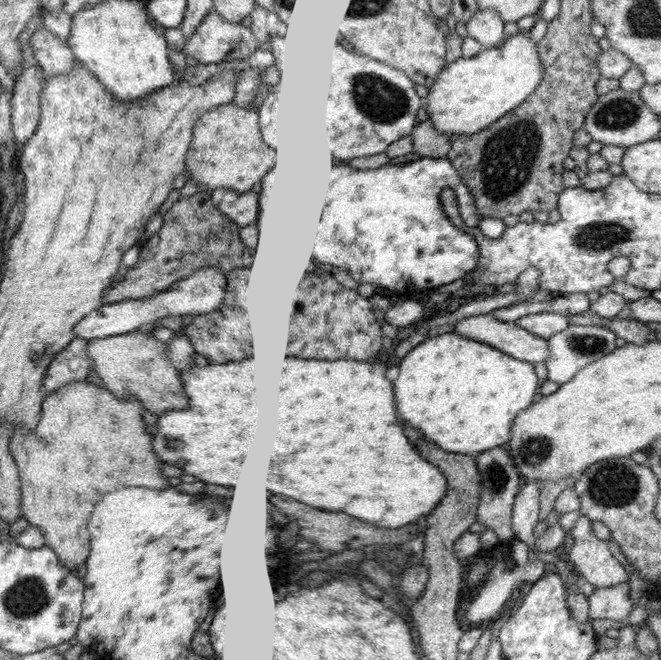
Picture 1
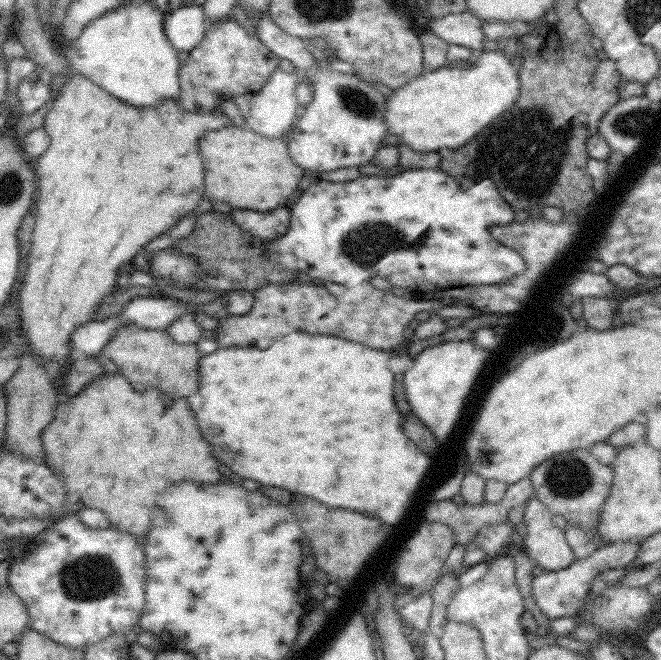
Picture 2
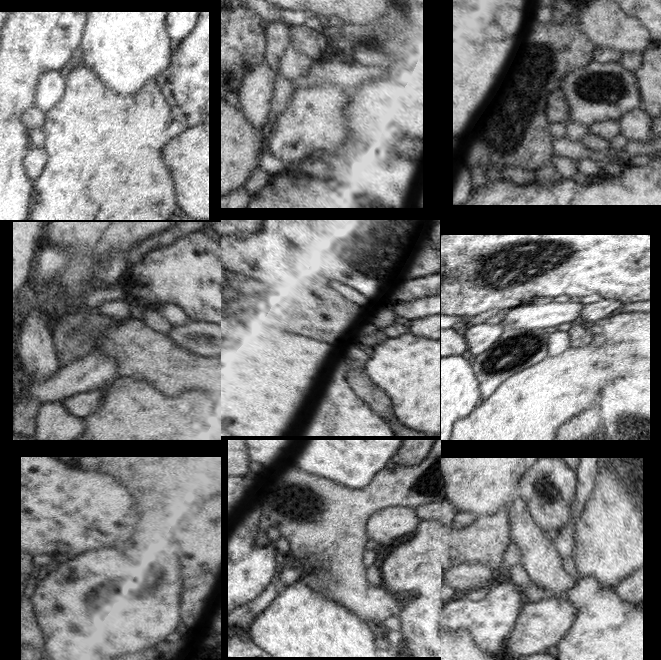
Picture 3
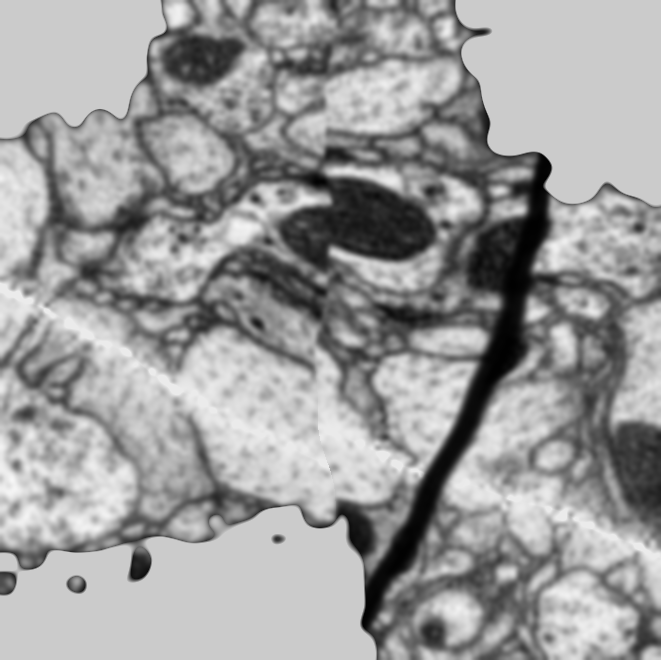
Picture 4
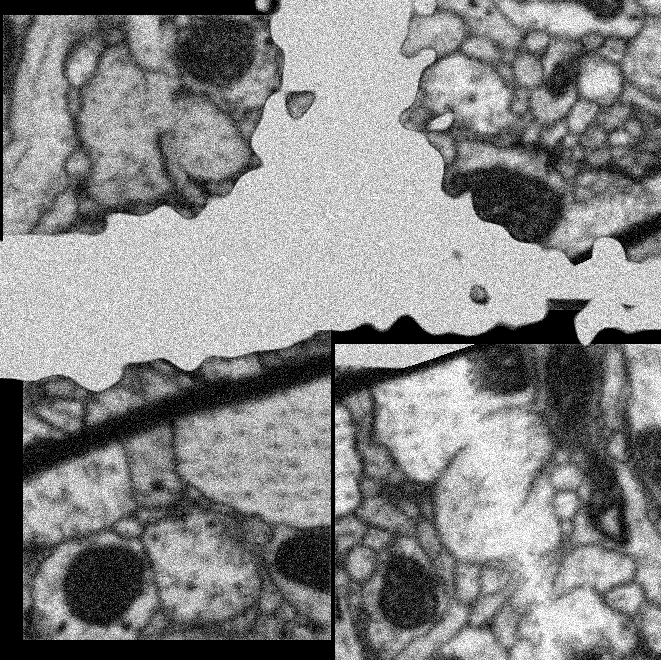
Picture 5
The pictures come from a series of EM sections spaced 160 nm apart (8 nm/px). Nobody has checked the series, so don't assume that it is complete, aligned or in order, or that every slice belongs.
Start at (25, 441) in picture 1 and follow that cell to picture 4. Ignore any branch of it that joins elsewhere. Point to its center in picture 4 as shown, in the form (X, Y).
(134, 394)

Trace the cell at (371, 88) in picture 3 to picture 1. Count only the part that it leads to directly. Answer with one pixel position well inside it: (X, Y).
(467, 96)

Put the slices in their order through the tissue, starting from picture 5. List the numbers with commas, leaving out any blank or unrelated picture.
5, 4, 3, 2, 1

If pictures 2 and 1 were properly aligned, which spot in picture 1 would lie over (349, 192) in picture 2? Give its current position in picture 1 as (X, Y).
(353, 177)

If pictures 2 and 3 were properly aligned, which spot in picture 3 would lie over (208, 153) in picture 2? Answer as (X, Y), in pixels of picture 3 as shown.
(189, 157)

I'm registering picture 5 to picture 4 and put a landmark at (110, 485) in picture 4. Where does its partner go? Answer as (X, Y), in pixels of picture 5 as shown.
(97, 470)

